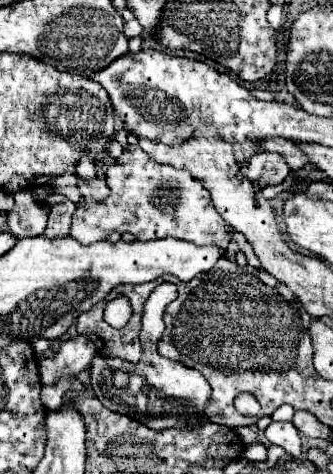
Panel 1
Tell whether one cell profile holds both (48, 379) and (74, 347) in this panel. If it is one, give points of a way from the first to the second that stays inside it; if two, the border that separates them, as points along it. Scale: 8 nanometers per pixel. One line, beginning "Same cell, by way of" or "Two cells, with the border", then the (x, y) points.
Same cell, by way of (60, 363)

